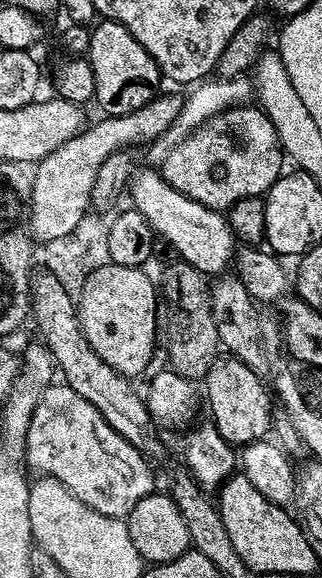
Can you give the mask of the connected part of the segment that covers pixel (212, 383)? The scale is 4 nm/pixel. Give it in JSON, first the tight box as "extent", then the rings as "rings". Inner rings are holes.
{"extent":[205,353,273,445],"rings":[[[230,353],[220,354],[209,369],[205,380],[207,386],[207,407],[211,410],[210,422],[214,423],[217,433],[225,437],[225,441],[232,445],[242,445],[244,443],[255,443],[264,438],[272,430],[273,414],[271,415],[271,403],[267,400],[267,391],[259,384],[260,376],[251,370],[245,361],[241,361]]]}

